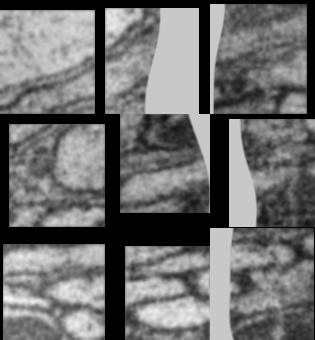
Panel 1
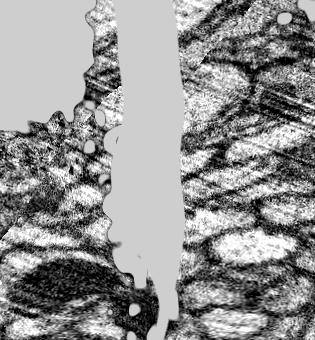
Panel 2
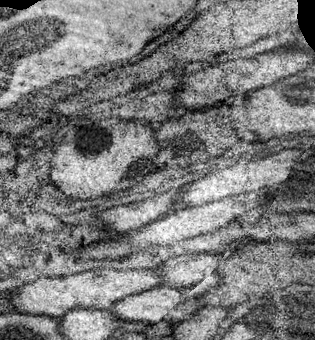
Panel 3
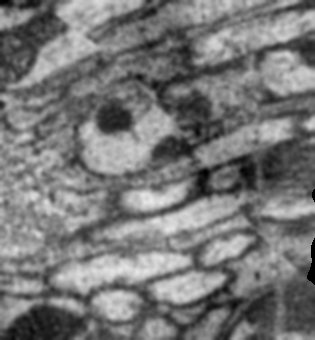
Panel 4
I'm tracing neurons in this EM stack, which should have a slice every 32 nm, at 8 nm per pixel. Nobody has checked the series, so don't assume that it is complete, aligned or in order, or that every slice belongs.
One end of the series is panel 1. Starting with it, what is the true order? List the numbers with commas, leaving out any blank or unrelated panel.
1, 2, 4, 3

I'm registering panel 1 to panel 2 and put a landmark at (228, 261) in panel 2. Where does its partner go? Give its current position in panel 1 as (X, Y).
(141, 327)

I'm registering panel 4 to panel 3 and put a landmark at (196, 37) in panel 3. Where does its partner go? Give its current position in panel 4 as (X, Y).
(196, 1)

